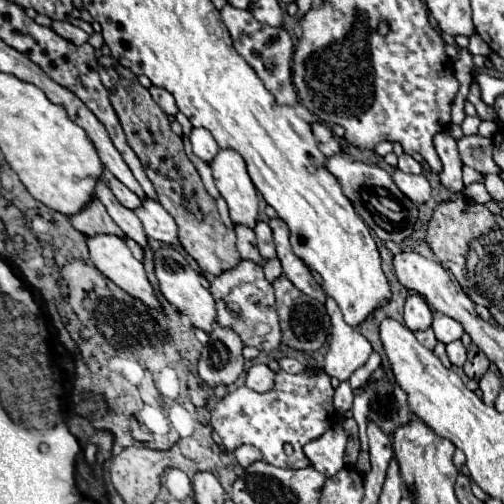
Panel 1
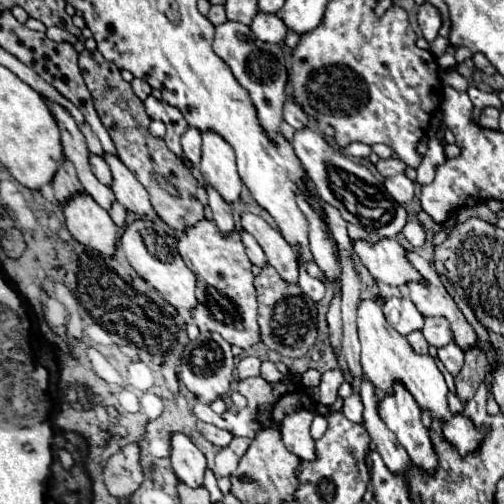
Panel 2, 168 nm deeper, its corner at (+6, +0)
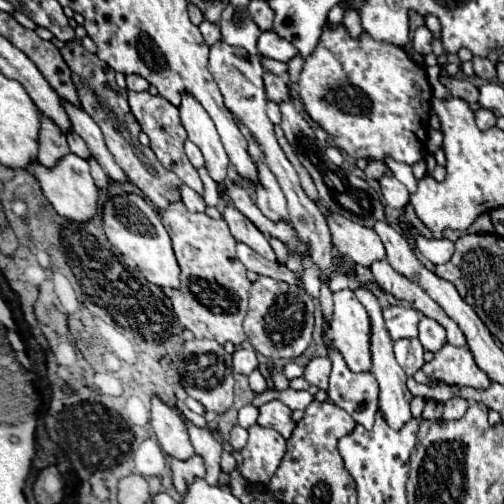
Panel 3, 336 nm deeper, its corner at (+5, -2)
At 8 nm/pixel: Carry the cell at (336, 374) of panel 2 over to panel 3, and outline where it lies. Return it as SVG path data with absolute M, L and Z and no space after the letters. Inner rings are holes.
M318 357L318 359L312 359L306 367L306 375L304 379L310 383L310 385L316 385L318 389L326 391L328 389L328 381L330 381L330 369L332 369L332 363L328 357Z

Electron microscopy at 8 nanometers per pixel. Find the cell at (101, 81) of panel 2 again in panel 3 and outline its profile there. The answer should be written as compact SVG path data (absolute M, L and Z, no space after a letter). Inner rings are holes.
M68 41L66 47L62 49L62 57L66 59L68 67L72 69L72 79L74 79L74 85L78 89L78 95L80 95L80 101L82 101L82 107L84 111L96 121L96 125L102 129L104 133L104 139L106 139L106 145L110 149L110 153L114 155L116 163L124 169L124 173L130 177L130 181L144 193L144 197L148 197L156 209L168 209L172 203L180 201L182 195L180 195L180 187L182 187L182 181L170 173L160 161L158 157L154 155L154 151L150 147L144 147L140 145L138 141L138 135L140 135L140 125L138 121L134 119L132 111L130 111L130 105L128 105L128 91L120 89L116 85L116 79L114 79L114 71L102 63L96 55L88 53L78 41Z

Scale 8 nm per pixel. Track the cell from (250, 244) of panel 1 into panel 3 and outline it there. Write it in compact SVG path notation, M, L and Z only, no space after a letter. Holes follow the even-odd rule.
M130 91L128 93L128 101L130 101L130 109L136 117L136 121L140 123L142 131L150 137L152 141L152 151L156 153L156 157L160 159L160 163L174 171L190 189L194 189L198 195L204 195L204 183L198 175L198 171L194 169L194 165L186 159L184 155L184 141L188 139L186 135L186 129L180 121L180 113L178 113L178 107L174 107L170 101L166 101L162 95L150 95L148 91L142 91L142 93L134 93Z

